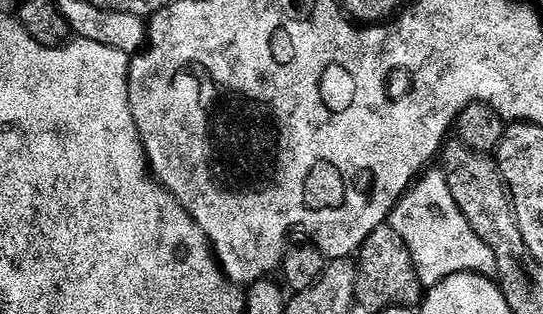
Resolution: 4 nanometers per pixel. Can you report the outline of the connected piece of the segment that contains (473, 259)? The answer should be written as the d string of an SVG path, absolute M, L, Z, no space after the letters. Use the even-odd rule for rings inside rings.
M441 170L430 171L398 204L388 220L389 226L408 248L413 266L426 275L445 277L468 271L493 276L498 269L494 249L456 205ZM418 266L418 267L417 267Z

